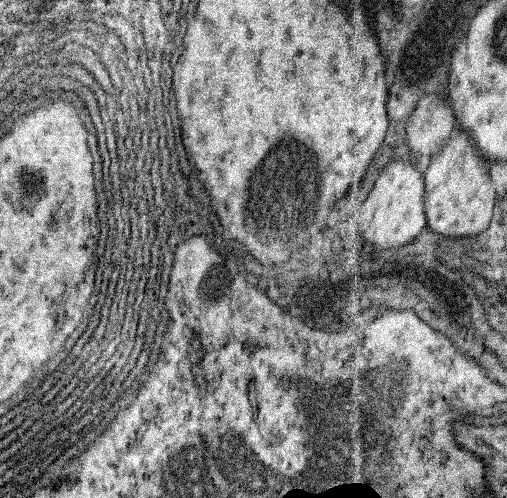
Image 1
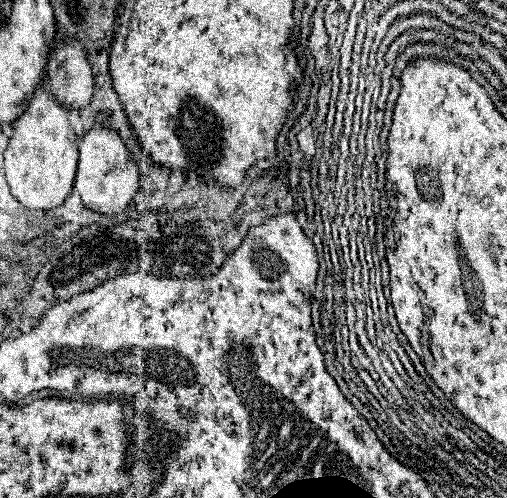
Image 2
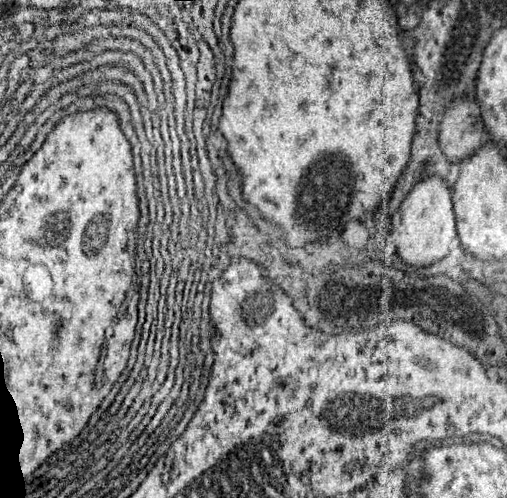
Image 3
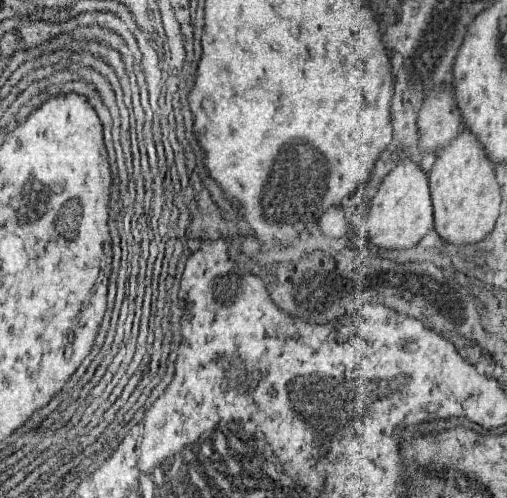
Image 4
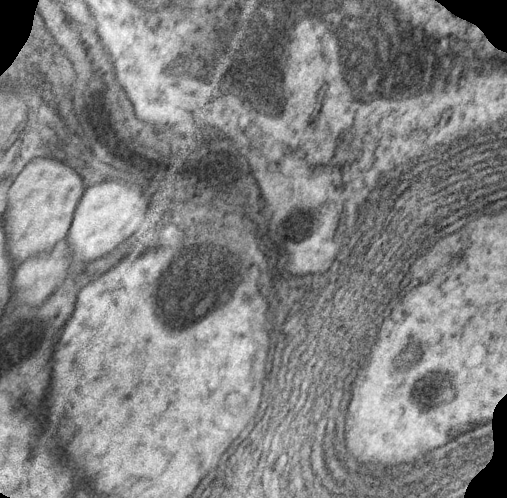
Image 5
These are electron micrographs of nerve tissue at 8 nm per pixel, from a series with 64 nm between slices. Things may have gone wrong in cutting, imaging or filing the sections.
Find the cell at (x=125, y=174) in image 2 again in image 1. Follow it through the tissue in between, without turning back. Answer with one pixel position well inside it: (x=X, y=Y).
(x=392, y=218)

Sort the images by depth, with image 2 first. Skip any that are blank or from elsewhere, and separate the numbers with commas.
2, 3, 4, 5, 1

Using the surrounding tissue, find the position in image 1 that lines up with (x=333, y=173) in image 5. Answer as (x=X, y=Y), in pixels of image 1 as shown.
(x=209, y=343)

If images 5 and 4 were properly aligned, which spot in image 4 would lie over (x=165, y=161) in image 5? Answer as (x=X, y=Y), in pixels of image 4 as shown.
(x=371, y=290)

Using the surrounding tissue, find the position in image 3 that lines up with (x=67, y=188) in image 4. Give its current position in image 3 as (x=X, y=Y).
(x=91, y=211)

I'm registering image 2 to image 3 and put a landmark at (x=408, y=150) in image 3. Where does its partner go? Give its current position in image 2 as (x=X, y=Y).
(x=122, y=104)

